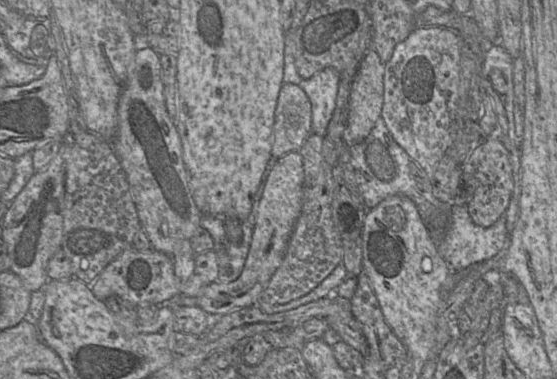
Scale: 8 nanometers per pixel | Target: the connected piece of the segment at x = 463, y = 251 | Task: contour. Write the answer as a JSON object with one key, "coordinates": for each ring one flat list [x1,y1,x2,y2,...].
{"coordinates":[[463,184,461,198,452,203,450,224,445,239,440,245,439,253,453,272,462,271,471,265,493,258,501,250,507,247,509,233,506,229,504,215,493,225,486,228,474,224,467,211,467,207,463,202]]}

